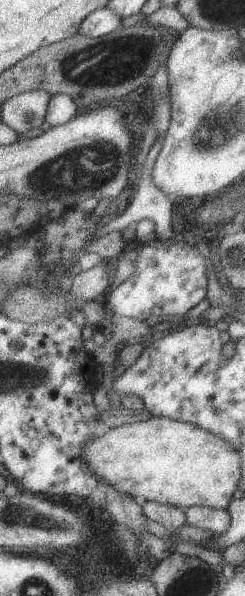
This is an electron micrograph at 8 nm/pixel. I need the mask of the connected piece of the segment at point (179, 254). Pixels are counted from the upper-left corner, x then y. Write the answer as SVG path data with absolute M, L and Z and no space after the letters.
M155 237L153 241L138 244L141 246L135 258L133 272L123 281L119 283L115 289L110 291L109 297L106 299L106 306L113 309L115 315L119 317L131 317L138 320L146 320L151 315L179 315L185 316L185 313L194 307L205 297L207 289L207 262L199 253L195 246L189 246L186 241L178 243L173 238L158 239Z

